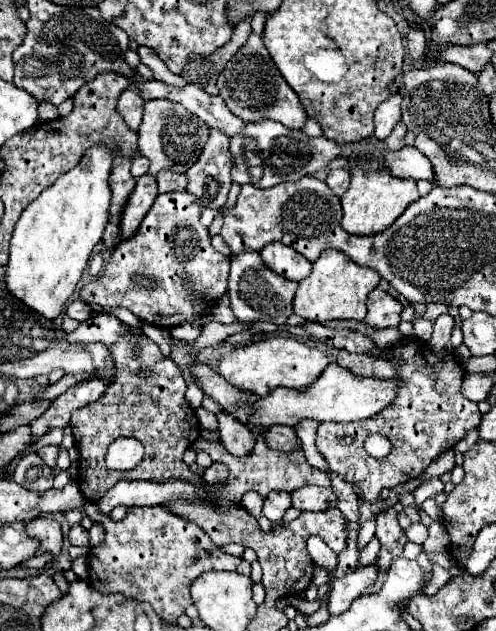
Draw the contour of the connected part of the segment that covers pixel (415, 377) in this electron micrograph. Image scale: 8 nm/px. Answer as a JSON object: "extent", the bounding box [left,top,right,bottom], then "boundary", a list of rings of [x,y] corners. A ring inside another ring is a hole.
{"extent":[318,339,480,501],"boundary":[[[414,339],[410,343],[398,343],[388,355],[372,357],[366,353],[348,353],[346,349],[338,353],[338,365],[350,369],[354,375],[374,375],[380,379],[390,379],[400,375],[404,385],[398,391],[396,401],[380,411],[376,417],[334,423],[326,421],[318,427],[318,451],[326,457],[332,471],[336,471],[346,483],[360,483],[360,499],[378,501],[384,487],[396,487],[406,483],[426,471],[426,467],[444,451],[452,449],[464,435],[480,425],[478,405],[464,399],[462,395],[462,365],[456,357],[446,357],[440,361],[426,343]],[[380,433],[392,443],[390,453],[384,459],[370,459],[364,451],[364,441],[368,435]],[[352,435],[354,443],[342,443],[342,437]]]}

